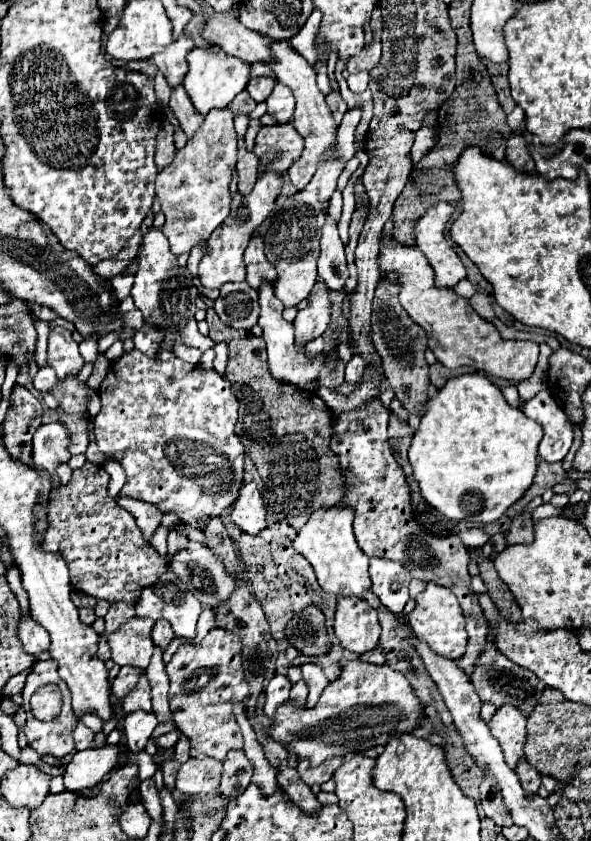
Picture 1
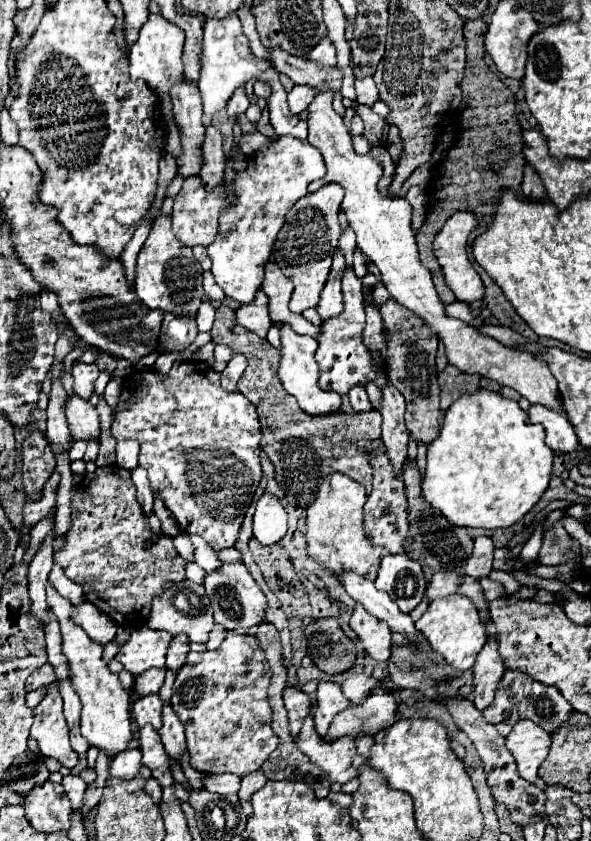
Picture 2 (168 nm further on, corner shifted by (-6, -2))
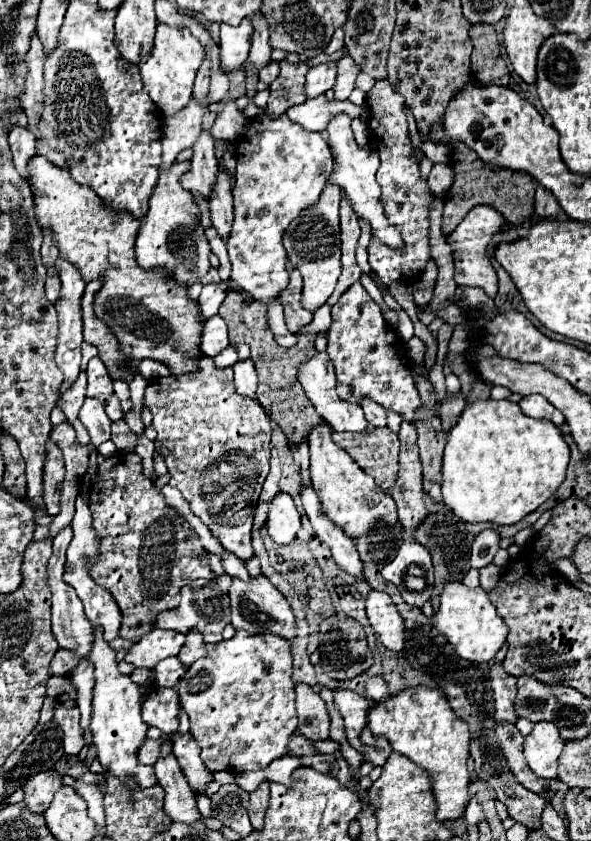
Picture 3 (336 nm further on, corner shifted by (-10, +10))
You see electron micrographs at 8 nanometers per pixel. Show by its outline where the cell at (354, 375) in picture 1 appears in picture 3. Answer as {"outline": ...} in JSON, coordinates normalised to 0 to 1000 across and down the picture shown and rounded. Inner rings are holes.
{"outline":[[[611,474],[607,477],[611,479],[611,484],[614,484],[614,489],[618,489],[618,496],[621,496],[621,501],[624,501],[624,505],[628,508],[641,508],[641,505],[655,505],[655,498],[651,498],[651,489],[648,489],[648,484],[641,482],[641,479],[635,479],[631,474]]]}

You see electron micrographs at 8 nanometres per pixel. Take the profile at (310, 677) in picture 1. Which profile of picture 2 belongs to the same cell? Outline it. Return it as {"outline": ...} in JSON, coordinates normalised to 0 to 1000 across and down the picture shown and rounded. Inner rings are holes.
{"outline":[[[540,810],[536,831],[540,831],[540,838],[536,838],[536,848],[533,848],[533,867],[536,867],[540,876],[550,879],[563,853],[574,845],[587,843],[594,838],[594,834],[580,826],[577,817],[560,810]]]}

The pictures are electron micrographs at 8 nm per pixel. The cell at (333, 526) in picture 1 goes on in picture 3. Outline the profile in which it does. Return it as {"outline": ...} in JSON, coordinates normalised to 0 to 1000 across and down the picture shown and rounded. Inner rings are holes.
{"outline":[[[543,503],[526,512],[523,536],[526,536],[526,572],[543,596],[543,608],[557,620],[577,627],[587,639],[607,641],[624,631],[631,631],[635,627],[645,627],[648,624],[645,620],[651,620],[658,625],[673,621],[668,596],[662,593],[662,589],[651,589],[651,584],[638,579],[638,574],[618,560],[611,560],[611,555],[604,555],[577,532],[570,532],[560,524],[560,508],[553,508],[553,503]]]}

